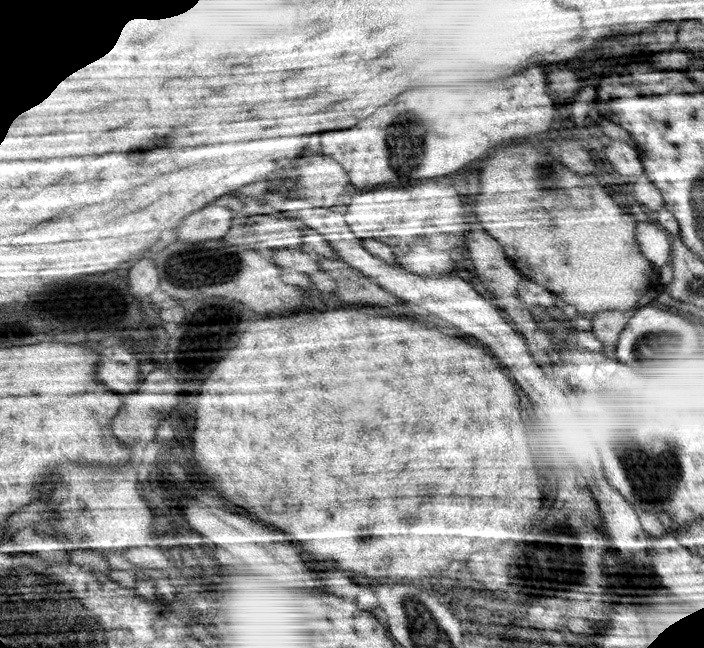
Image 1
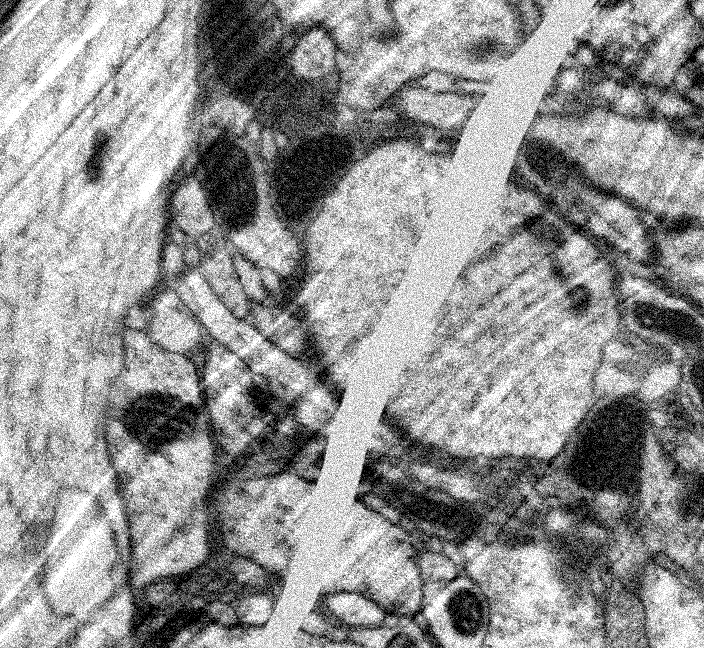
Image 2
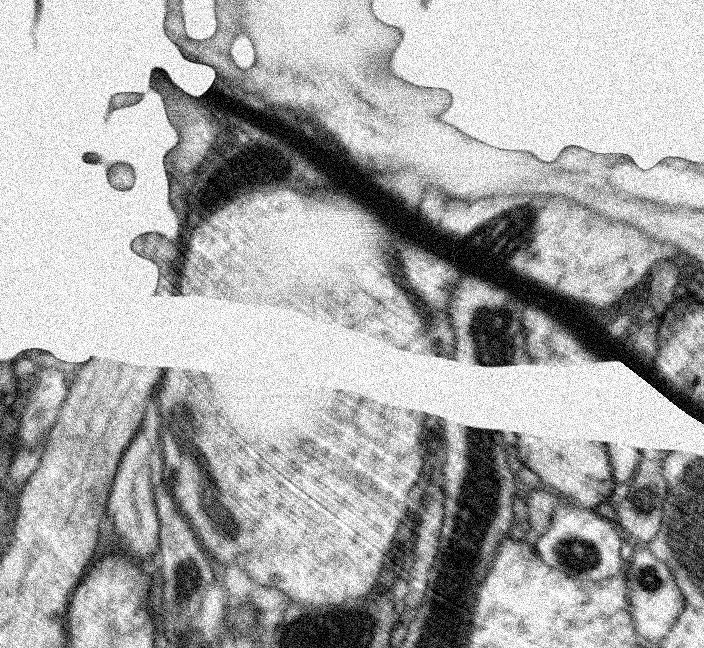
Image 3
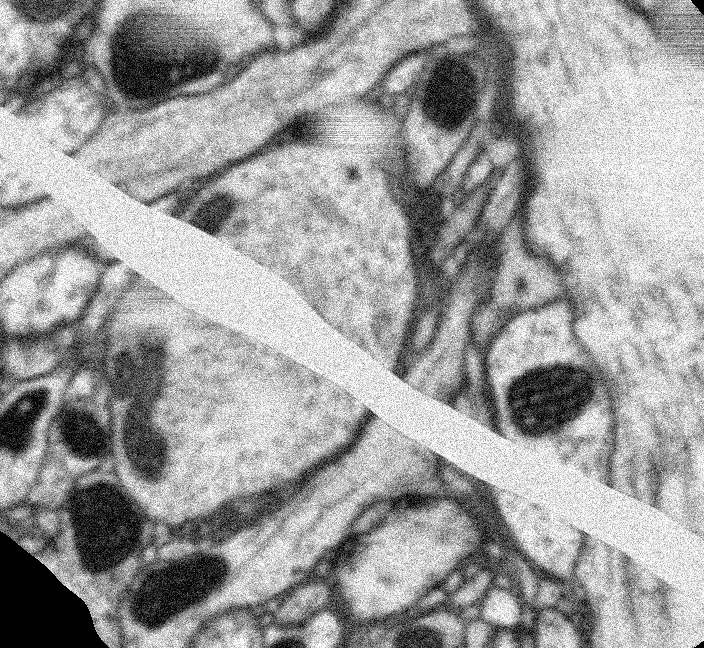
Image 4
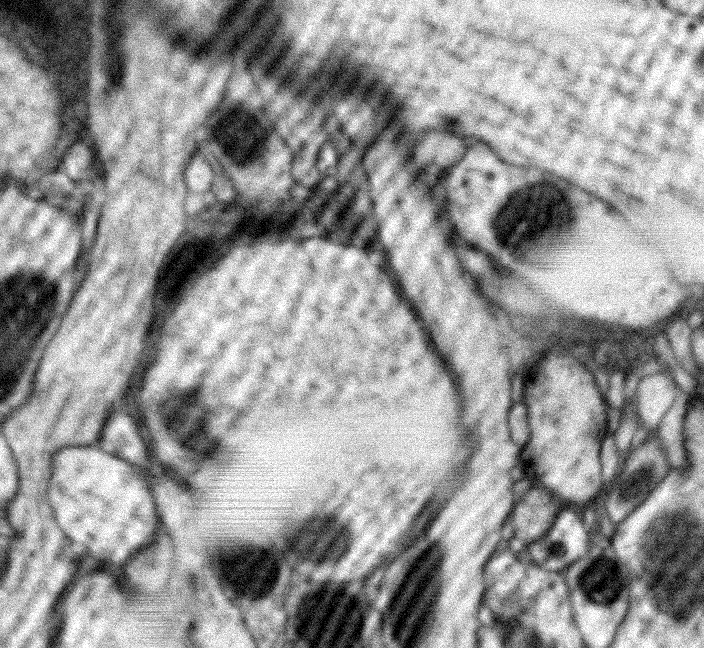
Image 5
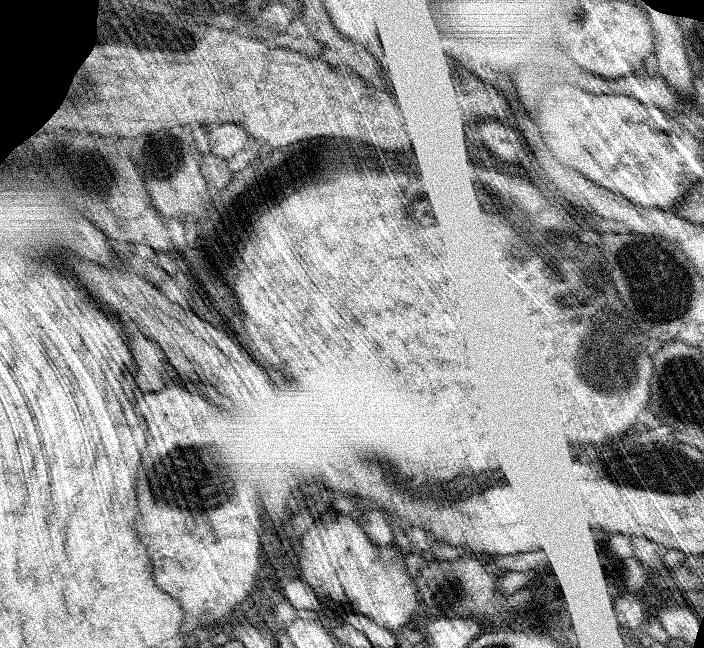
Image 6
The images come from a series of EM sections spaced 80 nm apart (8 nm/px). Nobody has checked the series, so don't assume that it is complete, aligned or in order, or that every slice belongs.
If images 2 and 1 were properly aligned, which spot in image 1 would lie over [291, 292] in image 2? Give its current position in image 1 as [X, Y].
[301, 289]

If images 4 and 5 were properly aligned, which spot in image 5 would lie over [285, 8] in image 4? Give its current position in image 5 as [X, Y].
[74, 185]

